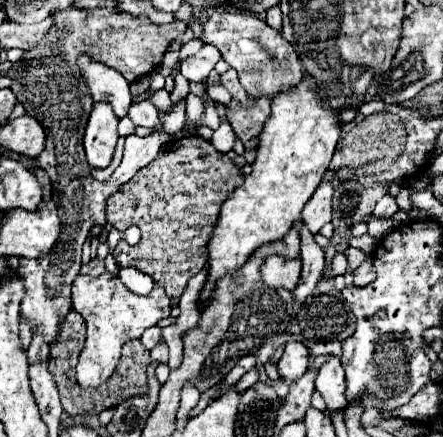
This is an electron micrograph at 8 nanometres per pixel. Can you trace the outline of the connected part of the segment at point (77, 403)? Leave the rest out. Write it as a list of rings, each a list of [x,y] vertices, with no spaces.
[[[130,340],[124,344],[124,350],[122,350],[122,358],[120,358],[120,364],[116,368],[116,374],[114,374],[114,380],[108,380],[106,384],[98,386],[98,388],[80,388],[76,384],[76,380],[58,380],[58,390],[60,390],[60,396],[62,396],[62,408],[68,416],[84,416],[84,414],[100,414],[102,410],[110,408],[110,406],[116,406],[120,404],[122,400],[126,398],[132,398],[132,396],[144,396],[148,392],[148,386],[146,386],[146,366],[148,366],[148,356],[150,352],[142,346],[140,340]]]

